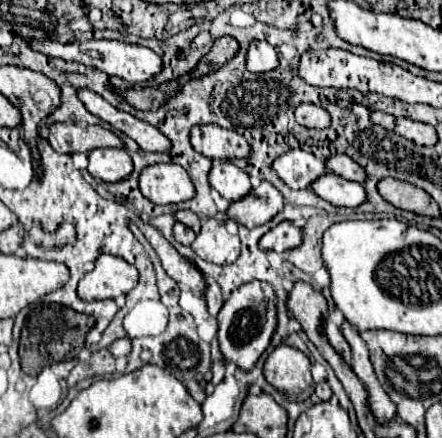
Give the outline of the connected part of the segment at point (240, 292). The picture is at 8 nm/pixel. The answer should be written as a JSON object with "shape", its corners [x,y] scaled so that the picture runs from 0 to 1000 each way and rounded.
{"shape":[[[572,639],[550,653],[541,653],[532,667],[523,667],[523,680],[509,689],[509,699],[495,712],[495,790],[500,808],[514,826],[532,826],[550,845],[568,845],[581,826],[581,817],[600,804],[609,790],[609,776],[618,767],[627,726],[622,726],[622,667],[604,644]]]}

